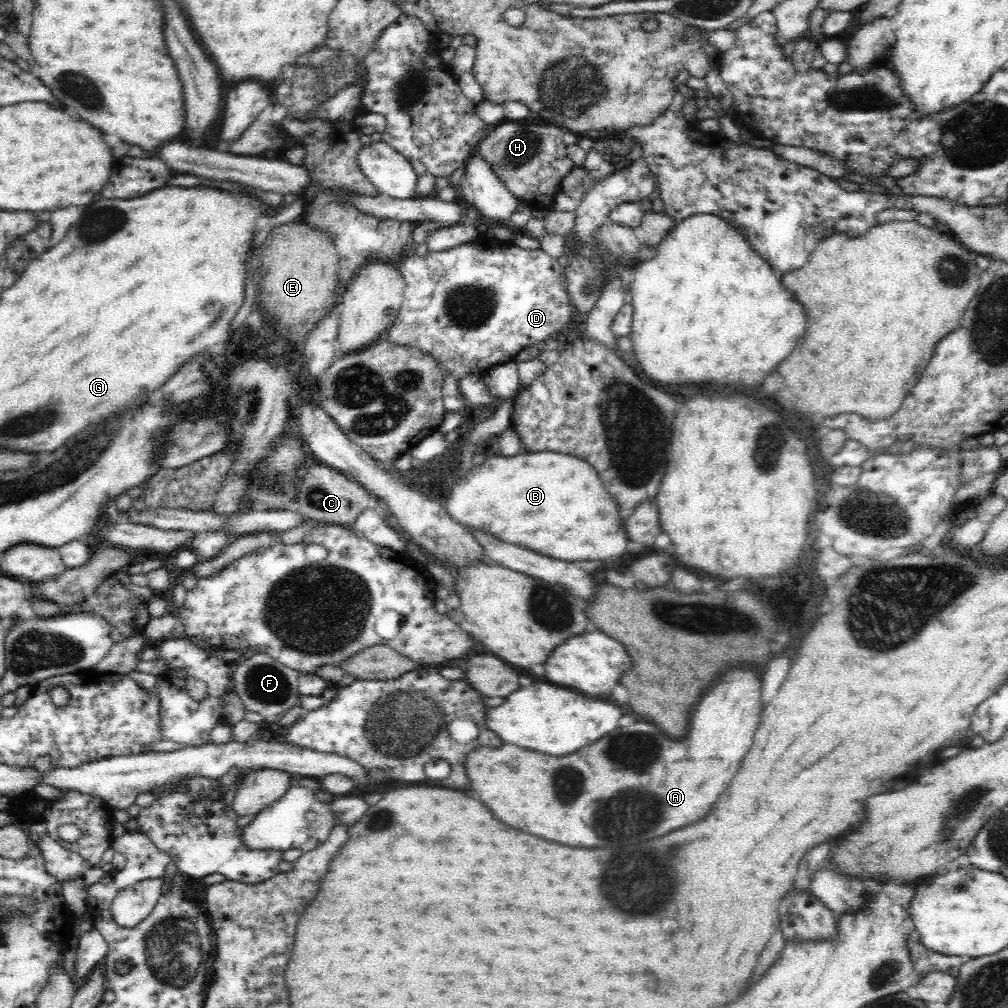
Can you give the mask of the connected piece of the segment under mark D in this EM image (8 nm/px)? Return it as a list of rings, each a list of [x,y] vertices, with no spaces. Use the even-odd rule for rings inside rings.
[[[482,237],[479,241],[461,244],[442,252],[430,251],[424,258],[410,255],[404,262],[401,262],[399,271],[404,281],[404,300],[401,304],[399,315],[387,330],[385,339],[396,345],[406,345],[410,348],[420,349],[422,352],[430,354],[434,361],[439,364],[445,377],[442,395],[447,412],[455,412],[466,406],[466,399],[460,391],[460,381],[464,380],[464,378],[468,378],[470,374],[484,374],[493,366],[514,361],[518,353],[524,348],[528,348],[528,346],[542,348],[544,340],[554,339],[557,334],[562,334],[562,330],[570,330],[570,326],[574,326],[574,314],[576,312],[562,283],[562,267],[560,267],[556,259],[550,257],[542,249],[524,250],[509,242],[491,243]]]

